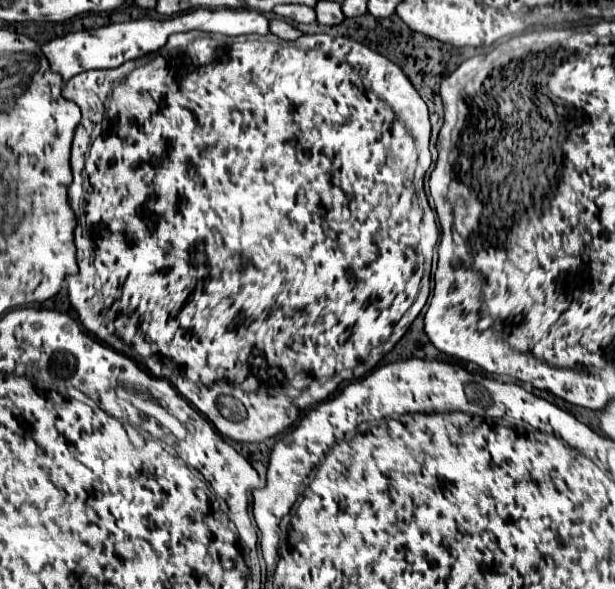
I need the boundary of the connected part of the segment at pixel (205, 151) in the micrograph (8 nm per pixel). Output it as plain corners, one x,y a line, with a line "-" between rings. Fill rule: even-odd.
192,31
192,33
170,35
168,37
168,43
160,51
148,53
148,55
136,59
136,61
128,61
122,67
126,67
122,79
118,79
118,69
96,69
96,71
86,71
82,75
72,77
66,83
64,91
62,91
64,97
76,101
80,105
80,109
82,109
82,121
80,121
80,125
78,125
78,129
75,131
71,146
70,165
72,173
83,172
85,166
84,154
87,153
88,147
92,143
90,155
86,157
86,179
84,179
86,181
86,199
82,201
82,203
86,203
86,219
82,219
84,221
82,225
88,227
88,237
90,237
88,239
88,245
90,247
80,247
80,243
76,243
80,271
76,275
68,275
65,278
70,303
76,309
82,325
90,333
94,333
100,341
106,341
112,349
124,353
126,357
130,357
134,361
138,359
136,363
140,363
142,367
146,367
154,377
162,377
162,379
170,381
178,389
178,393
182,397
186,397
202,415
208,417
208,421
212,421
212,425
218,429
220,435
224,435
224,437
228,437
232,441
242,441
242,443
270,439
270,437
282,433
284,429
288,429
290,425
294,425
296,419
300,417
300,413
306,407
312,407
312,405
324,401
328,395
332,395
340,387
342,381
360,379
366,373
370,373
374,369
374,365
376,365
376,363
368,363
368,359
372,357
372,353
376,353
380,349
380,345
383,345
383,354
390,352
406,333
406,329
409,328
421,312
431,294
430,267
432,267
434,247
438,243
438,227
436,227
434,213
428,207
428,199
424,195
424,175
426,175
426,171
428,171
428,167
432,163
430,161
430,149
424,149
424,147
428,147
428,141
430,141
428,107
426,107
426,103
422,101
422,97
414,89
414,85
408,81
408,77
402,73
402,69
398,65
394,65
392,61
388,61
384,55
368,49
366,45
341,36
302,35
302,37
294,39
294,41
282,41
282,39
278,39
276,35
270,35
270,33
268,35
246,35
246,37
224,37
224,35
210,35
210,33
202,33
202,31
-
92,111
100,113
100,117
102,117
102,121
98,123
98,129
102,129
102,131
100,131
100,135
94,141
92,141
92,137
94,137
92,133
95,123
89,119
96,119
96,113
92,113
-
334,377
338,379
338,383
326,383
326,381
330,381

